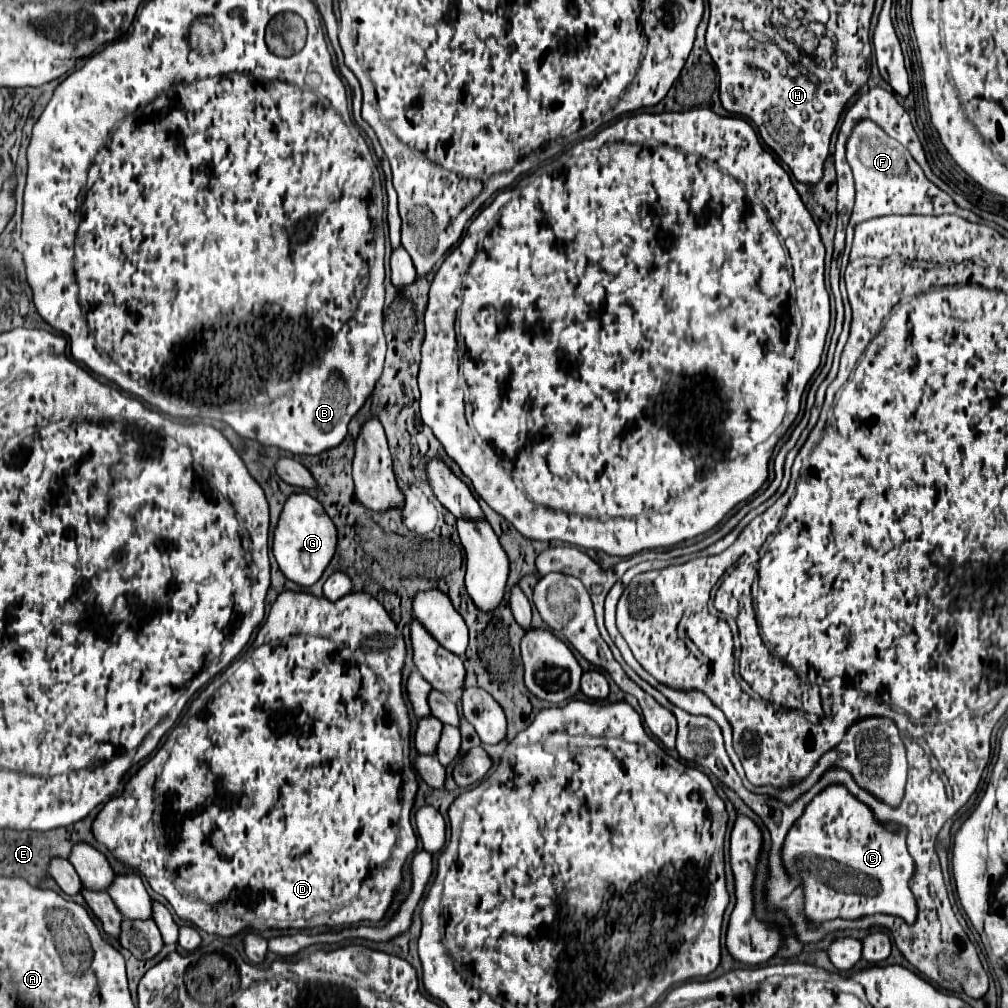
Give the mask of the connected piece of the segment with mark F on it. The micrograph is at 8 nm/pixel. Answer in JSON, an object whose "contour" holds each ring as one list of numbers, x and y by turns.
{"contour":[[863,118,855,122,851,136,845,146,845,158,853,170,855,178,855,208,847,226,847,248,851,246,853,228,859,222,865,222,875,216,887,216,887,214,957,214,969,222,985,222,983,218,975,216,969,210,959,208,949,194,939,190,931,180,925,178,923,170,917,166,909,150,905,150,897,140,887,136,879,124,873,124,873,120]]}

